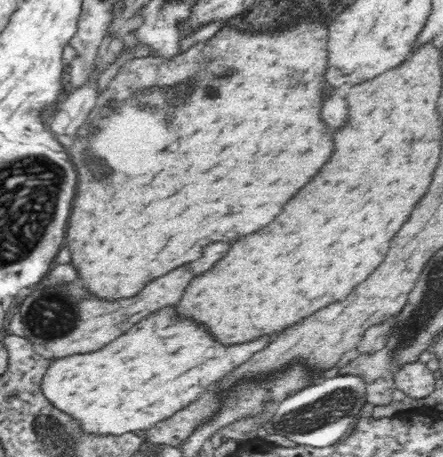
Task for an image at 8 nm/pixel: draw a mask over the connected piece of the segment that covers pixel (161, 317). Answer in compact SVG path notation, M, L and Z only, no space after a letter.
M162 308L100 350L52 359L41 389L53 406L80 423L84 433L98 437L143 434L194 403L210 384L250 360L270 340L222 346L198 324L178 320L174 308Z

